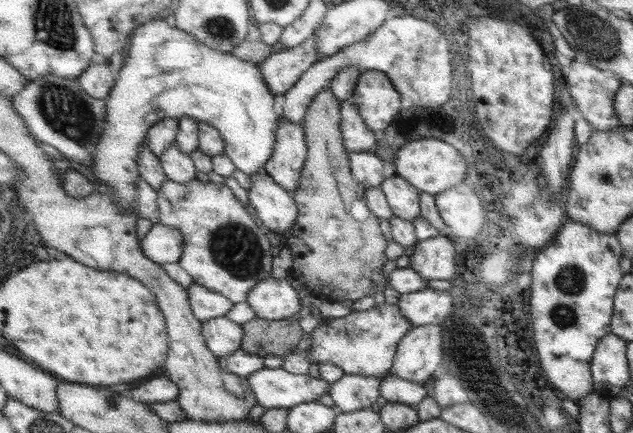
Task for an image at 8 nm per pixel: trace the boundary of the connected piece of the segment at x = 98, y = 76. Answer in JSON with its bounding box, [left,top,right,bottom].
[79,58,121,100]

